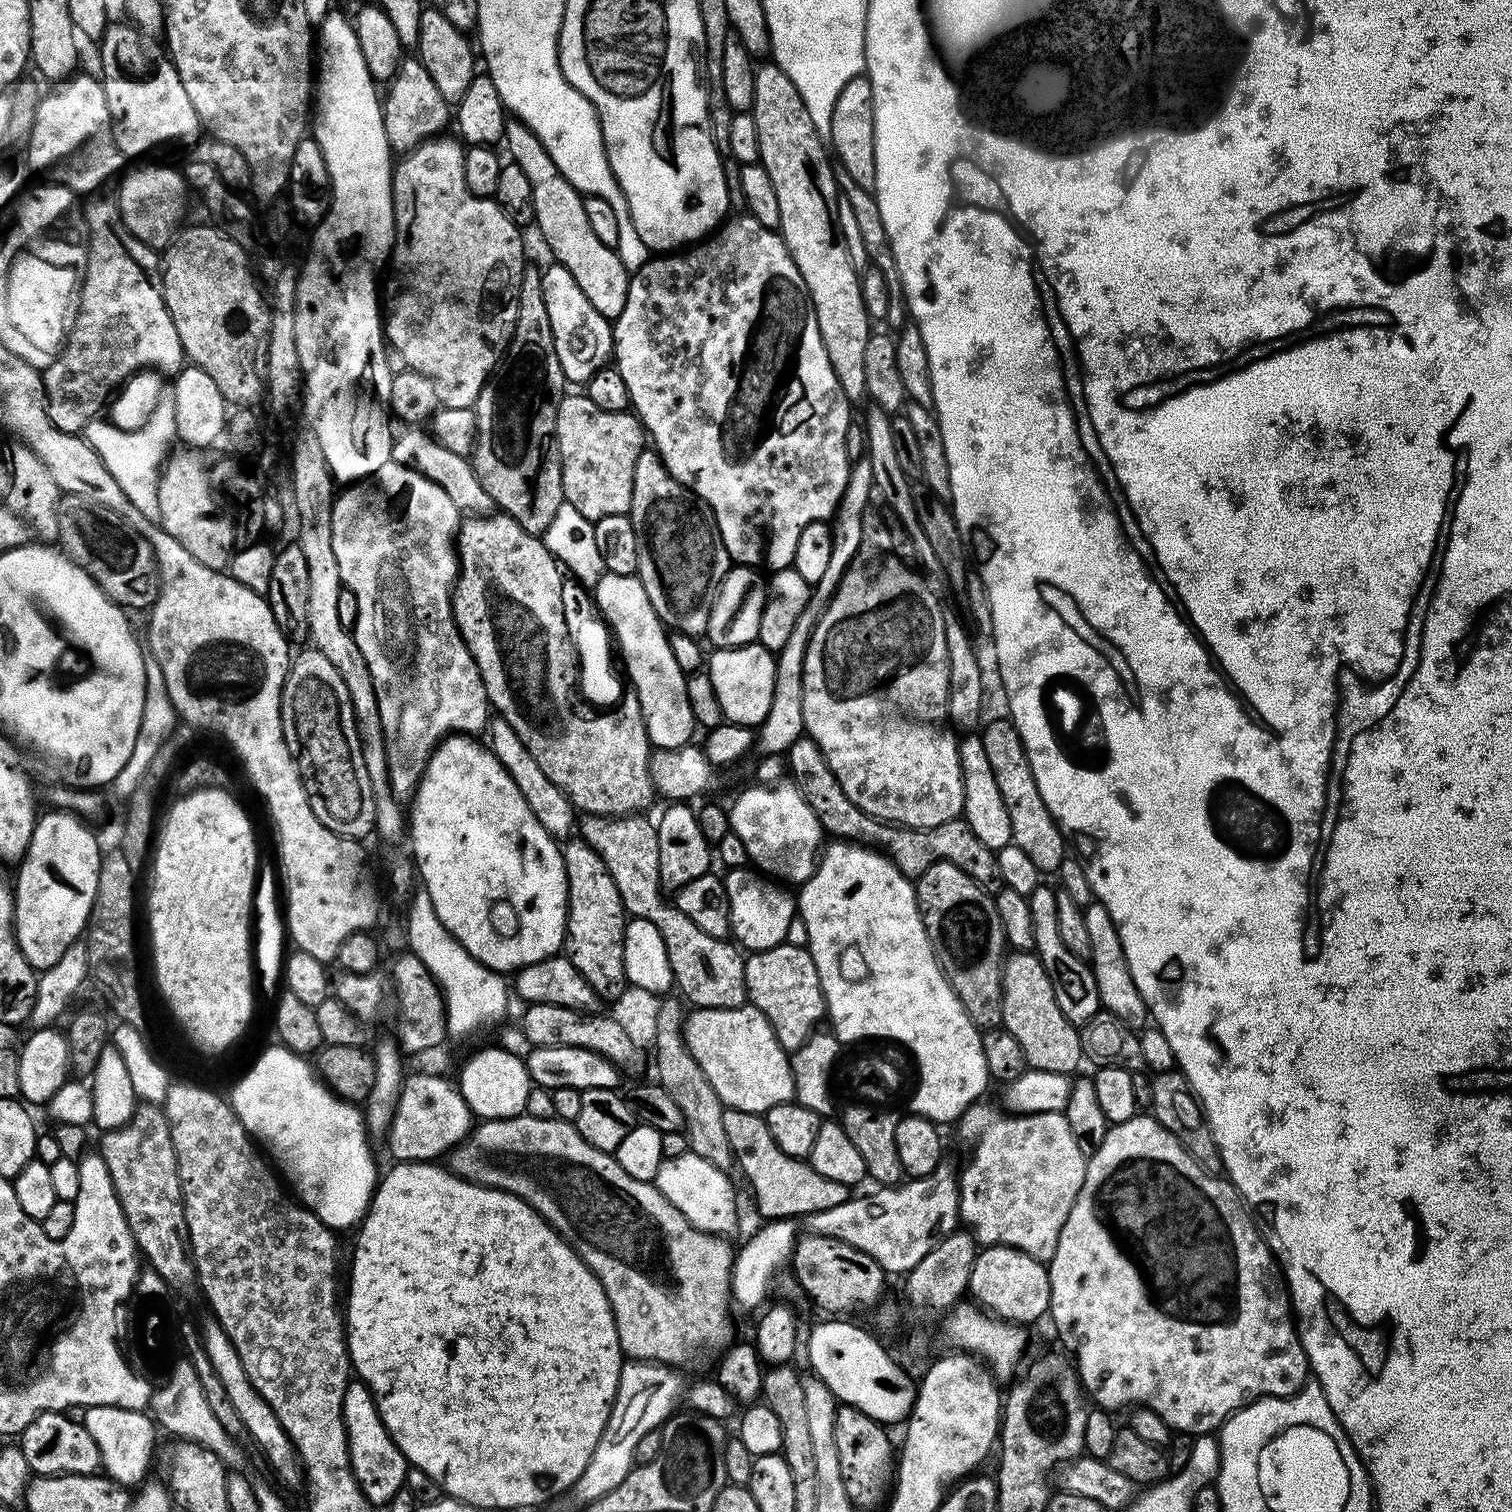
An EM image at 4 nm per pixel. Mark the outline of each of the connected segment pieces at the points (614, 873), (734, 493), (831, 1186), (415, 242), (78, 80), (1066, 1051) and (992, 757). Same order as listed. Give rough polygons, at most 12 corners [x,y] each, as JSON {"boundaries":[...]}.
{"boundaries":[[[584,814],[629,917],[658,926],[675,987],[745,1003],[741,949],[660,895],[658,838],[636,814]],[[725,219],[612,329],[729,561],[791,565],[854,416],[784,237]],[[728,1108],[735,1163],[768,1218],[842,1206],[849,1185],[782,1154],[761,1113]],[[441,134],[392,174],[386,340],[472,408],[512,341],[521,229]],[[103,83],[36,105],[27,163],[81,197],[126,164]],[[1032,950],[1003,961],[1002,1026],[1029,1069],[1072,1074],[1077,1025]],[[1011,719],[983,725],[1012,843],[1059,873],[1066,836]]]}

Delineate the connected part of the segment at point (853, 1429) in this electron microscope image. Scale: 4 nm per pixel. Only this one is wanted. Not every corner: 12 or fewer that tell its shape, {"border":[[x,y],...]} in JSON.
{"border":[[849,1404],[834,1418],[850,1502],[872,1507],[894,1480],[889,1429]]}

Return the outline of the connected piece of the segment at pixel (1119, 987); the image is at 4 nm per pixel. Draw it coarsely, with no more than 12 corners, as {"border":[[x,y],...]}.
{"border":[[1083,909],[1103,1011],[1130,1029],[1150,1013],[1106,910]]}

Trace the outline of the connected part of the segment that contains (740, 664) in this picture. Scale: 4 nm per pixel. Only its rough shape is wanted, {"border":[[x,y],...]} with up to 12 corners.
{"border":[[758,642],[707,661],[725,721],[763,724],[776,656]]}

